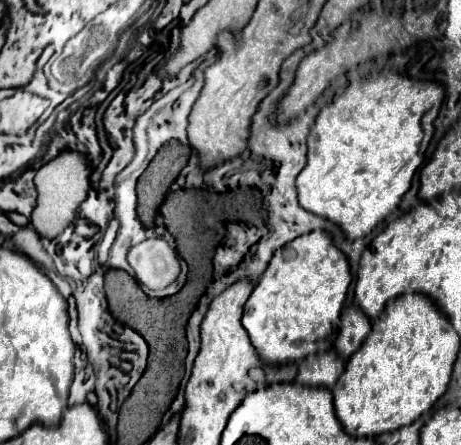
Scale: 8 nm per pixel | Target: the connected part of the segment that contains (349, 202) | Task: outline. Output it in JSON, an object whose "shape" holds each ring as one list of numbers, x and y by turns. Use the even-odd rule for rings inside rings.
{"shape":[[379,72,341,92,325,106,309,134,307,166,297,176,299,204,303,210,337,224,347,240,365,238,379,222,393,214,403,194,411,188,415,170,423,164,425,150,433,136,433,120,445,98,445,90,435,82,417,82,395,72]]}

